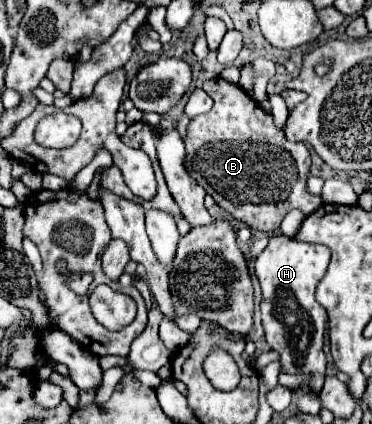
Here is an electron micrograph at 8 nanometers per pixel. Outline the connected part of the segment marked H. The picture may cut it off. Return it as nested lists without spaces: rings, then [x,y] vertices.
[[[272,236],[268,246],[258,254],[254,262],[254,274],[260,280],[262,286],[262,324],[266,330],[266,342],[270,348],[274,348],[280,354],[280,366],[282,372],[298,374],[298,372],[310,372],[314,378],[310,380],[312,390],[320,390],[324,384],[324,332],[326,332],[326,310],[316,302],[314,290],[320,278],[326,274],[326,266],[330,262],[330,250],[320,244],[302,244],[286,236]]]

